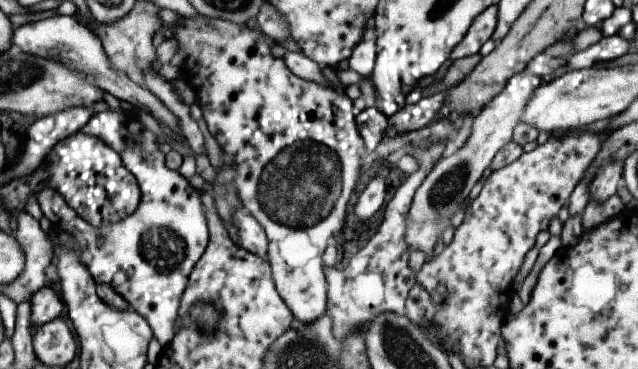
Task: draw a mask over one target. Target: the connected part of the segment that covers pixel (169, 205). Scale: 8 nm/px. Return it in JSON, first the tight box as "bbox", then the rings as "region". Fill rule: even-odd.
{"bbox":[36,109,209,346],"region":[[[111,109],[91,115],[87,123],[81,130],[84,134],[98,137],[117,152],[121,160],[121,165],[135,177],[139,188],[139,201],[137,207],[123,217],[117,223],[105,225],[105,239],[103,239],[103,227],[91,225],[88,221],[79,217],[71,209],[57,191],[43,184],[37,193],[36,201],[44,220],[50,223],[50,233],[63,231],[71,239],[75,239],[75,249],[79,251],[79,259],[87,267],[91,279],[95,285],[109,285],[123,301],[126,301],[131,310],[145,318],[152,331],[153,337],[157,339],[159,345],[163,346],[166,341],[175,335],[177,330],[179,303],[181,303],[181,293],[187,283],[187,275],[191,271],[195,262],[201,257],[207,242],[209,232],[203,207],[197,199],[197,191],[183,178],[179,172],[165,167],[164,154],[158,149],[155,142],[155,135],[145,129],[135,111],[111,111]]]}

